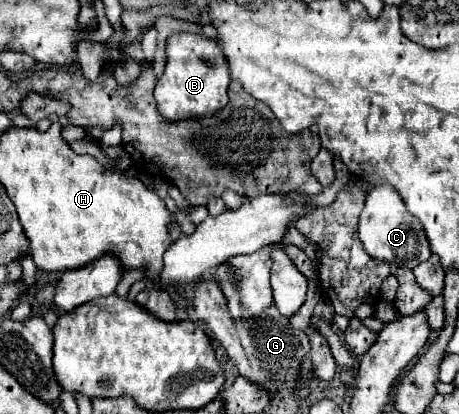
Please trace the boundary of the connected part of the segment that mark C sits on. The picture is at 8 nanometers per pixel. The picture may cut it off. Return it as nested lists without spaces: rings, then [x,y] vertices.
[[[373,186],[365,200],[365,208],[359,216],[359,240],[365,246],[365,252],[375,260],[387,260],[389,264],[413,270],[417,264],[429,260],[431,250],[421,230],[421,224],[411,216],[401,202],[401,196],[393,186]]]

